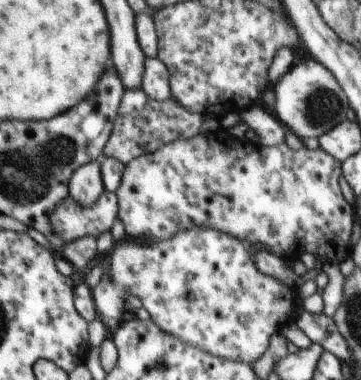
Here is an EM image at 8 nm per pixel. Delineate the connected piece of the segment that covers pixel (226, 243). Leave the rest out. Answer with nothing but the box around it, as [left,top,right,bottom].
[92,228,295,364]

